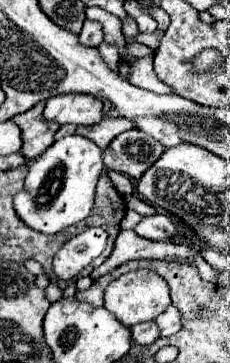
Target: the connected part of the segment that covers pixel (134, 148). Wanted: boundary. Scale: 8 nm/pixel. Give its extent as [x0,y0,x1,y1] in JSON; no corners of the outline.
[104,128,164,178]

